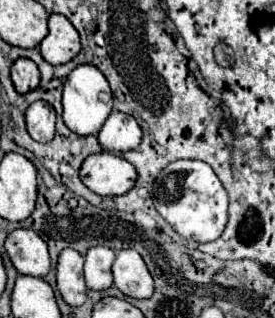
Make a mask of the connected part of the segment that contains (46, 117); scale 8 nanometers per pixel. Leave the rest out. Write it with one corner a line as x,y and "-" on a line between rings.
45,101
31,103
25,113
25,121
27,121
27,131
35,141
47,143
53,139
53,135
55,135
55,109
49,103
45,103

